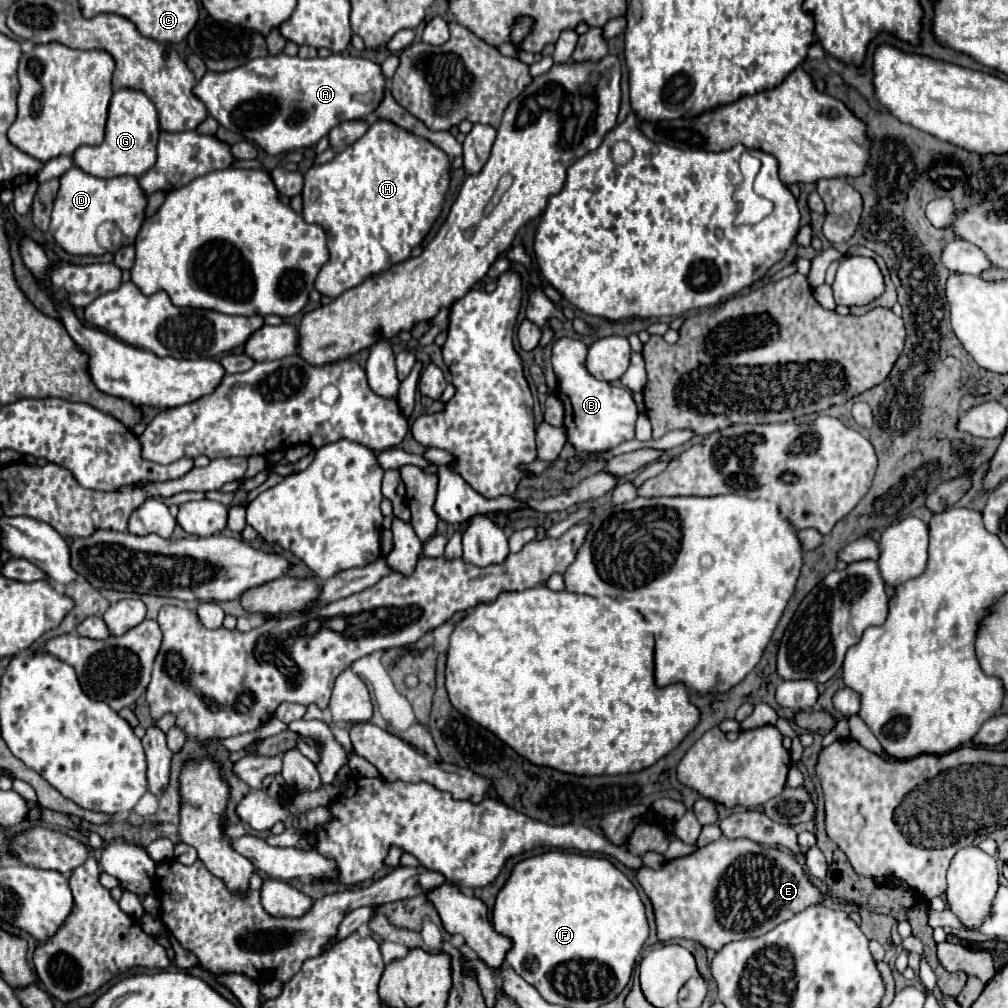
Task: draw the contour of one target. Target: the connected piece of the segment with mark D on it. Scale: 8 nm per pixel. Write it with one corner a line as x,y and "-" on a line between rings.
73,167
61,177
61,187
51,213
49,231
53,239
71,255
103,255
105,249
97,245
97,239
95,239
97,227
105,221
115,223
123,233
119,247
131,245
141,229
141,223
145,217
145,203
147,203
145,193
139,187
135,177
99,179
83,173
79,167

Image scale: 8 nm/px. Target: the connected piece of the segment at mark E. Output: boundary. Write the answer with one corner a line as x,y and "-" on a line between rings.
721,837
715,843
709,843
707,847
701,847
687,857
663,863
659,869
641,867
639,871
635,871
635,877
653,903
659,941
685,937
713,951
719,951
719,947
731,941
739,941
745,937
761,937
779,923
803,911
805,907
823,903
823,893
809,881
807,873
793,855
779,851
777,847
759,845
749,839

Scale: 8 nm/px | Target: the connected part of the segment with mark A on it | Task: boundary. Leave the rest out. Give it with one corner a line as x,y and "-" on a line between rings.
279,53
279,55
267,55
265,59
263,57
251,59
243,67
231,71
223,71
223,73
207,71
203,79
195,85
193,93
205,103
209,115
215,117
219,125
223,125
229,131
241,133
245,139
255,141
269,155
279,155
283,151
315,145
343,119
345,121
367,119
381,103
383,89
385,89
385,77
381,75
381,67
369,59
341,55
341,53
329,55
327,59
321,57
301,59
301,57
289,57
285,53

